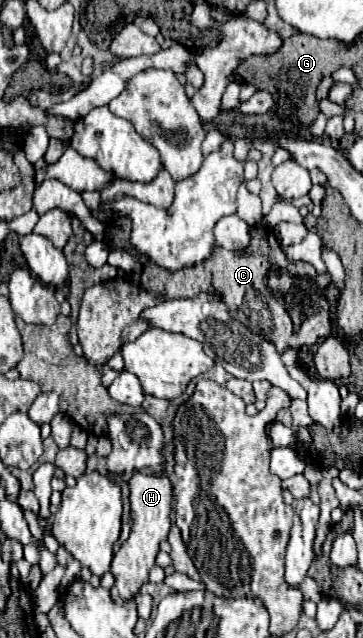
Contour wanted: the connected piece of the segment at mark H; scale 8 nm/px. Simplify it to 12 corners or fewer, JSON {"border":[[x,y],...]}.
{"border":[[134,472],[130,538],[110,572],[122,600],[148,580],[170,532],[172,484]]}

